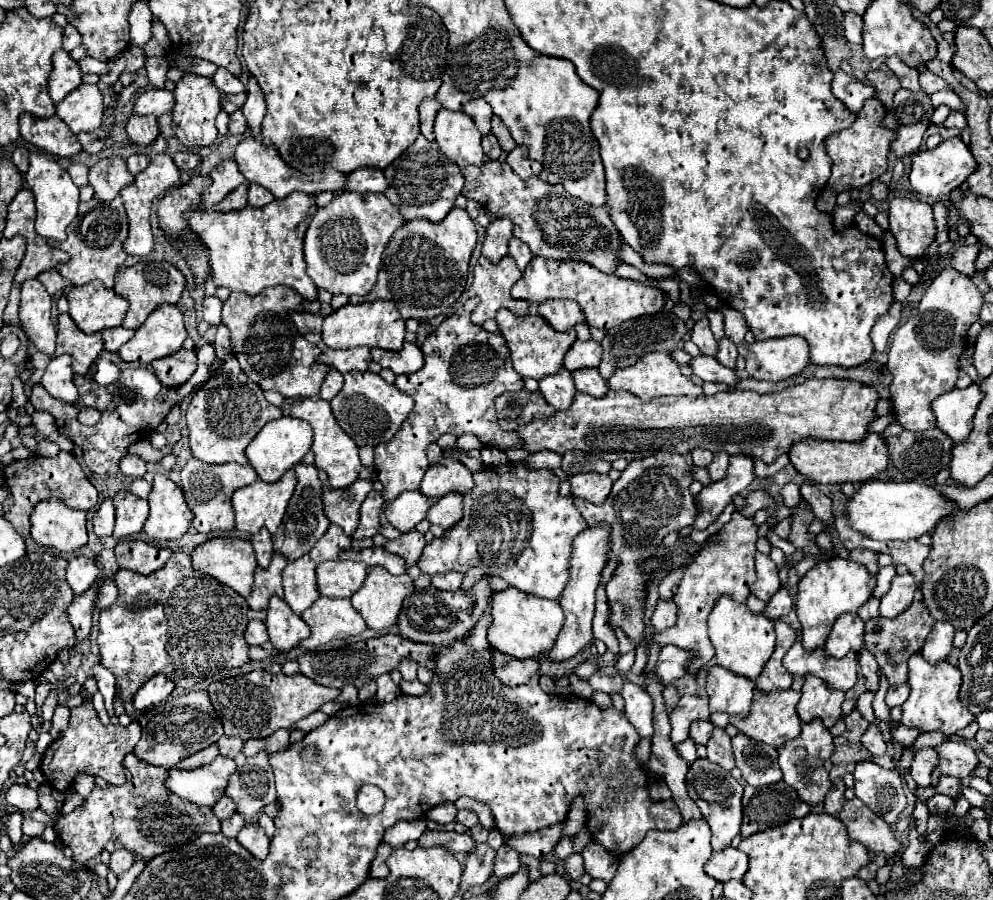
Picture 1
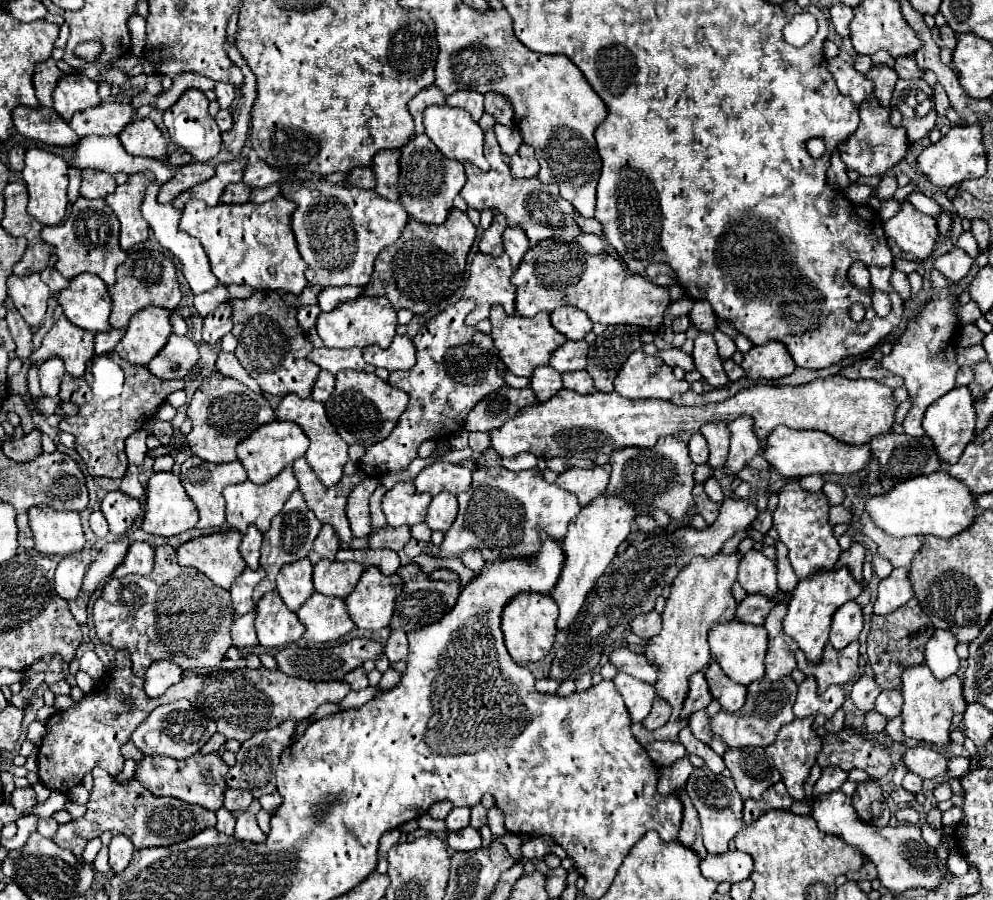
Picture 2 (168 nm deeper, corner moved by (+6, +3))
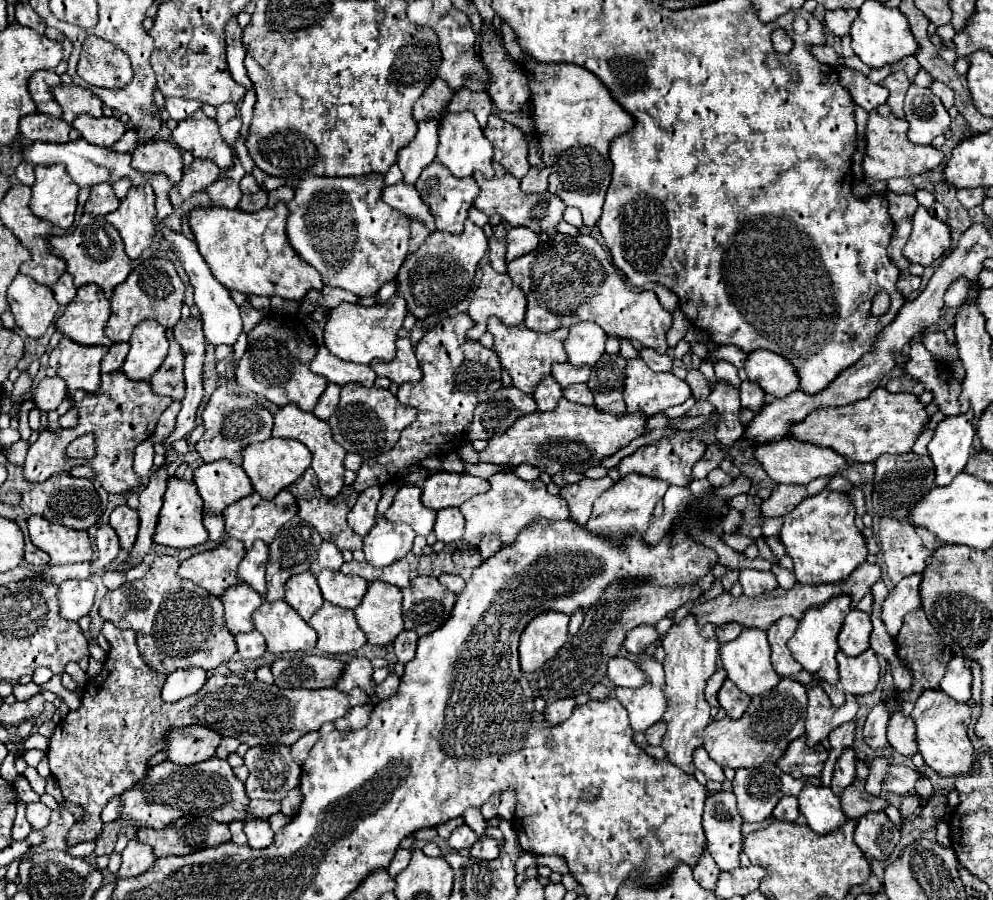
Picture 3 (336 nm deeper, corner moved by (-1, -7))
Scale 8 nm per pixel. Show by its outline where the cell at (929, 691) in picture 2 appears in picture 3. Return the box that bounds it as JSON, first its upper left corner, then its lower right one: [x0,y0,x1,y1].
[911,690,975,776]

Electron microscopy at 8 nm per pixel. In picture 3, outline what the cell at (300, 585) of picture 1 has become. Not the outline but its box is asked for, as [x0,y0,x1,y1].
[285,570,323,622]

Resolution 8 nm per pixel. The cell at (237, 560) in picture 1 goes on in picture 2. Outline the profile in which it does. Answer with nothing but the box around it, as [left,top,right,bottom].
[178,530,246,590]

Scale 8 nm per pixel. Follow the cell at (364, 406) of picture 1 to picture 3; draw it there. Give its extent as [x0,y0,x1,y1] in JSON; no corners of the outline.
[329,384,417,458]

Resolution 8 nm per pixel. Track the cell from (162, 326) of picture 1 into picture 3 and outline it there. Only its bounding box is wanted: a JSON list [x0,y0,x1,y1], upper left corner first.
[123,320,169,380]

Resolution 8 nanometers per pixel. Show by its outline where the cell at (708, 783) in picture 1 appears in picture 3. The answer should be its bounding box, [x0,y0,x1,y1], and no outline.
[703,792,743,870]

